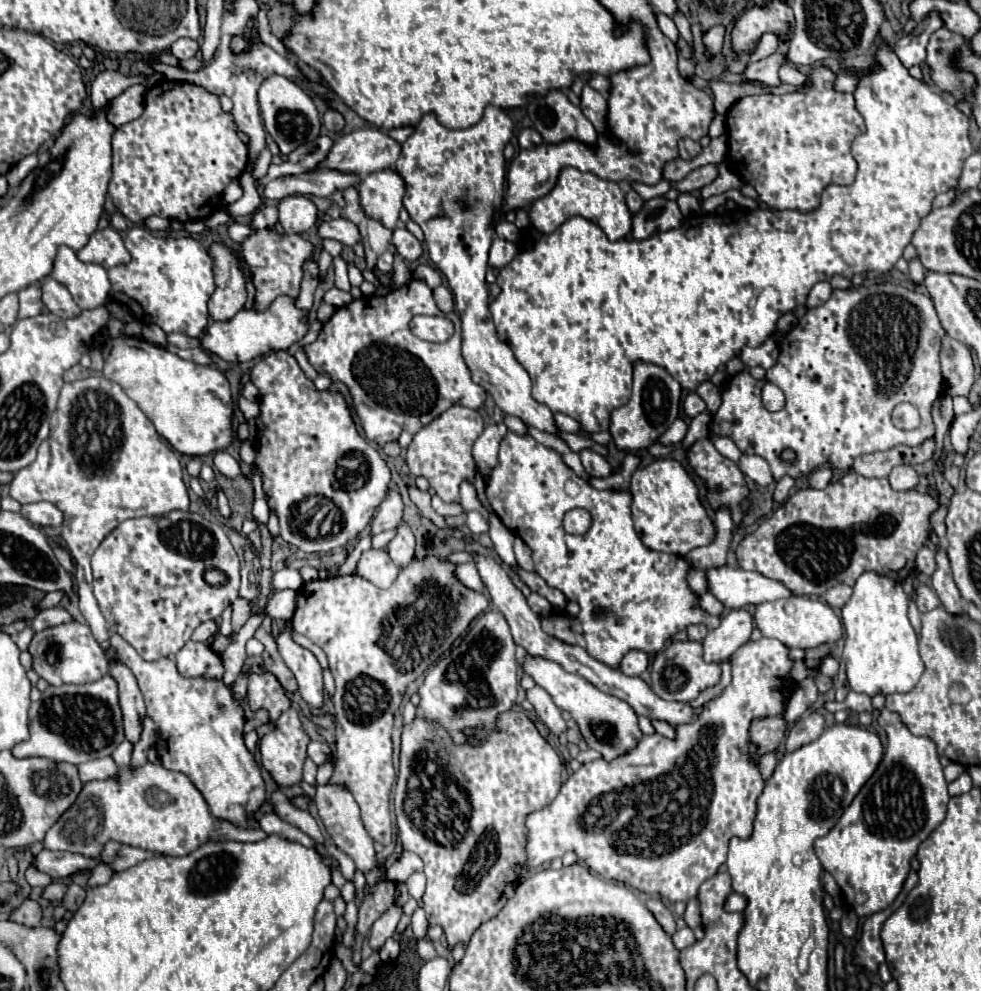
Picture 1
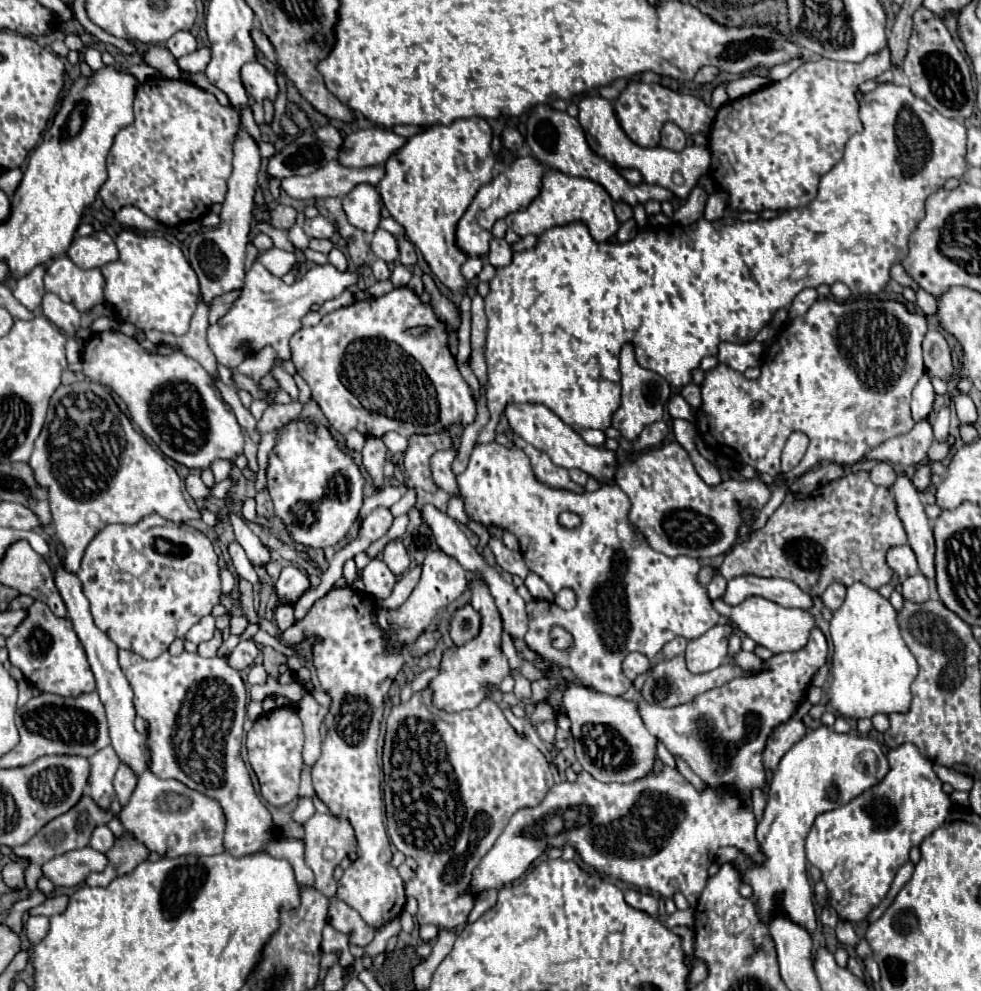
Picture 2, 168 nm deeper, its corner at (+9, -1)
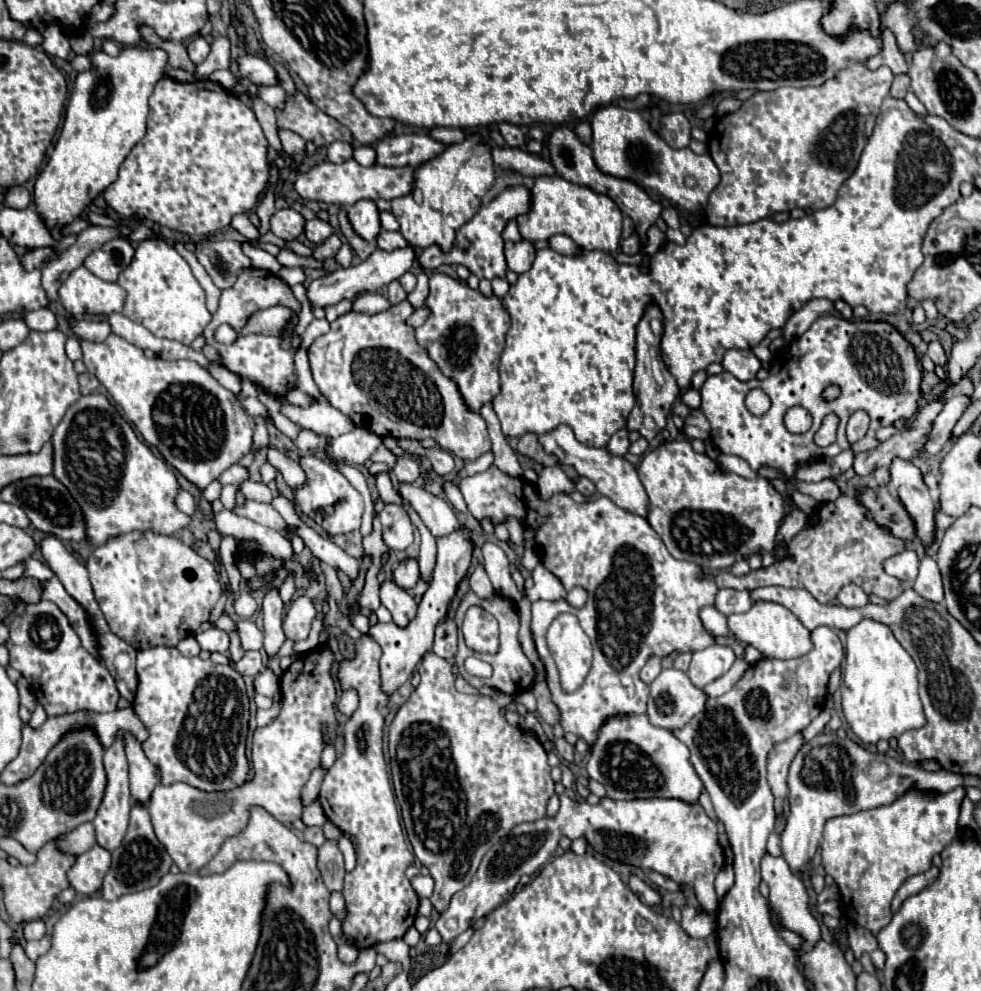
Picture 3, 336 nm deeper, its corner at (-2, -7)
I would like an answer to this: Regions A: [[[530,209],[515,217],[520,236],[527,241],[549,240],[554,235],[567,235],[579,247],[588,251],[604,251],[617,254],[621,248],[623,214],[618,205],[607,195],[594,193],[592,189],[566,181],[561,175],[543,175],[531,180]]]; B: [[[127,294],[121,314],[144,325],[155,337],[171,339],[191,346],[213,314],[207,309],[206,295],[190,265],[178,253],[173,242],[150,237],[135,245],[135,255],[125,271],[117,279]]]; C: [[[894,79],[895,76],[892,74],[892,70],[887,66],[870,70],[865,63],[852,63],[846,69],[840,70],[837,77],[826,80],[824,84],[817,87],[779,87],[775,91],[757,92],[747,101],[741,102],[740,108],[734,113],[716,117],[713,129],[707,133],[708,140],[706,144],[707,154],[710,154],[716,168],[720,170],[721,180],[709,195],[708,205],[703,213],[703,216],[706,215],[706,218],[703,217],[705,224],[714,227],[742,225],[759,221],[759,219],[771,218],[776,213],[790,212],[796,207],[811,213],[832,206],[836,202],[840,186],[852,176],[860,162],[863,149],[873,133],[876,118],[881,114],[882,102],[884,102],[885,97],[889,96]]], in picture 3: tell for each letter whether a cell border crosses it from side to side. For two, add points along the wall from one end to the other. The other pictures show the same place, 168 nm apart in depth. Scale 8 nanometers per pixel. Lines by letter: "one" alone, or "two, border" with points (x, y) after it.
A: one
B: one
C: one

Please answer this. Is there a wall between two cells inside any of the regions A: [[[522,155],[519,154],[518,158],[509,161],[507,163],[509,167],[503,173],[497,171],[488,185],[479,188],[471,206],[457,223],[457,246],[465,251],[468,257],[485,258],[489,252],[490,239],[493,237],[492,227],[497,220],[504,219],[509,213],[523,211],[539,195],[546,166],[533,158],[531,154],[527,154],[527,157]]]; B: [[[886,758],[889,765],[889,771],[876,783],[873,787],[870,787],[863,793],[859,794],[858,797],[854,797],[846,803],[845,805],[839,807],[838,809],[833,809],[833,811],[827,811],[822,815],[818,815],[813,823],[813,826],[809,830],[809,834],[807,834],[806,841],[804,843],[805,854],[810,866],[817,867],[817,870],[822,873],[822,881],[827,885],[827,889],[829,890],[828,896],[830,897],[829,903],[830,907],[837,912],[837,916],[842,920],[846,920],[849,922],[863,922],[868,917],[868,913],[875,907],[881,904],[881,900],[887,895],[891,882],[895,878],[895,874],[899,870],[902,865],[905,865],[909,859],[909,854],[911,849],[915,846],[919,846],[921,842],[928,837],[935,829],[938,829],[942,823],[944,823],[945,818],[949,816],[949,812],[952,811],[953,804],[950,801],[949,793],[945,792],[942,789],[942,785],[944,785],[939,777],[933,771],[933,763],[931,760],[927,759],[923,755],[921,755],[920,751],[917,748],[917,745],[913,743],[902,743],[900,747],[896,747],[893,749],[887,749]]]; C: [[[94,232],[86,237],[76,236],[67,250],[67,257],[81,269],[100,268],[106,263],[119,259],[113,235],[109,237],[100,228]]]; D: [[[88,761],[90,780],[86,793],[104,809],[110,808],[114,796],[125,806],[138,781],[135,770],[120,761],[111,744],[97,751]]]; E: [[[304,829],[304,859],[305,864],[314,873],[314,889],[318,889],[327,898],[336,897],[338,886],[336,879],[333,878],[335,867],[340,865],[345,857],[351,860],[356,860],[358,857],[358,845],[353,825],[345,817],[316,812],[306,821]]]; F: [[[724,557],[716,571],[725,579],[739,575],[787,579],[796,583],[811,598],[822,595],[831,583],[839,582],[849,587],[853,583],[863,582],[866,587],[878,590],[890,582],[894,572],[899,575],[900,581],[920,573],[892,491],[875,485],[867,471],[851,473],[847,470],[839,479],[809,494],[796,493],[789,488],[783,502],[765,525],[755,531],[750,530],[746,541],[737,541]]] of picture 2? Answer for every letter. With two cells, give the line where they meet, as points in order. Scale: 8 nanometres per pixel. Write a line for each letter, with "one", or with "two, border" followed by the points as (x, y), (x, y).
A: one
B: one
C: one
D: two, border (121, 762), (116, 768), (112, 779), (113, 790), (116, 795)
E: one
F: two, border (907, 544), (893, 546), (886, 553), (886, 563), (894, 571)

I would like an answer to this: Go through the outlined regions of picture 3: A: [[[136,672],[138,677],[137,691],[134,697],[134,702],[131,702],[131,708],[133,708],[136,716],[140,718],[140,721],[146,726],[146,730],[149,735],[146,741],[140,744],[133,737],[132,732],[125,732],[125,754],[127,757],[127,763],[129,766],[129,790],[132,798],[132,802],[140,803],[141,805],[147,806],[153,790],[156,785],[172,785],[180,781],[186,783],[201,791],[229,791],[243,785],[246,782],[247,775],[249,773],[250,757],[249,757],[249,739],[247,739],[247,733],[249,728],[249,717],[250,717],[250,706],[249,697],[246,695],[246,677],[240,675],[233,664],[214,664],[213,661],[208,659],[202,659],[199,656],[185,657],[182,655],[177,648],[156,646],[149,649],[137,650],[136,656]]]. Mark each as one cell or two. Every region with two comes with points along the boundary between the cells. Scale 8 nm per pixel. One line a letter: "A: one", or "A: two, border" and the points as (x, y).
A: two, border (141, 744), (143, 754), (158, 770), (161, 783)

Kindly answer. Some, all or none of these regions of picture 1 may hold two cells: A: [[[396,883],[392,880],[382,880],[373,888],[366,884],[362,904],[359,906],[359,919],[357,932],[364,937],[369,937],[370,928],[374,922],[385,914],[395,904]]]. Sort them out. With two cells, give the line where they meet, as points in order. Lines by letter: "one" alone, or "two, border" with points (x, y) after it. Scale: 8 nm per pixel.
A: one

